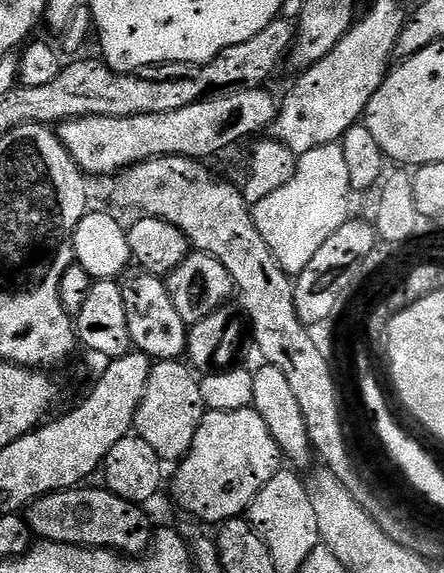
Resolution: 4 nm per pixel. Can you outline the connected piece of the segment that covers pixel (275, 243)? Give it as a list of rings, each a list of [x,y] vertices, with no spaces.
[[[341,144],[318,147],[297,158],[295,174],[288,183],[284,183],[279,190],[273,191],[266,199],[261,199],[260,203],[252,207],[254,226],[260,231],[264,243],[268,243],[272,255],[284,272],[297,275],[303,273],[308,263],[312,263],[316,251],[320,251],[320,247],[324,247],[324,243],[332,235],[336,235],[336,231],[340,231],[340,227],[351,216],[350,197],[352,198],[352,190],[348,179],[348,162],[344,159]]]

